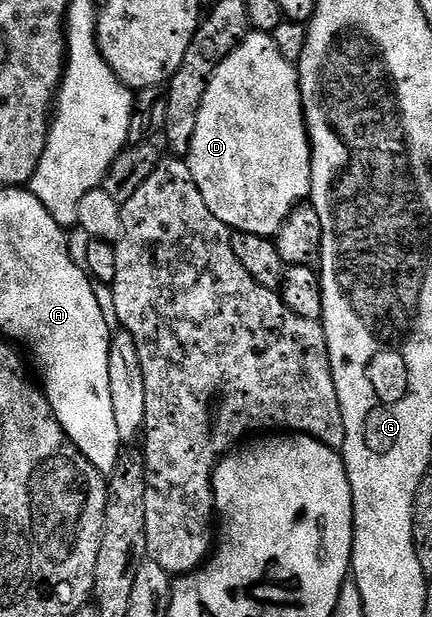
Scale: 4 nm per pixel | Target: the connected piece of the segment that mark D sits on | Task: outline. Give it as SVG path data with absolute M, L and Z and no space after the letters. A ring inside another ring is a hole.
M249 32L248 38L214 71L206 87L202 107L198 111L198 127L194 127L194 139L190 143L186 160L190 167L190 175L194 175L194 183L198 183L198 191L202 191L202 199L206 199L206 207L210 207L210 211L214 211L214 215L218 215L218 219L222 219L224 225L238 233L275 238L284 226L286 218L296 210L296 206L309 200L312 192L312 145L308 141L308 128L304 126L300 74L297 66L279 51L273 34Z

